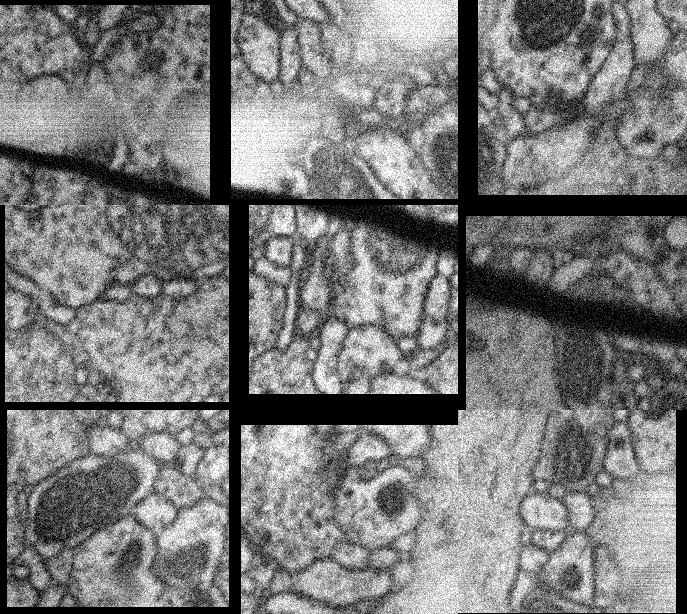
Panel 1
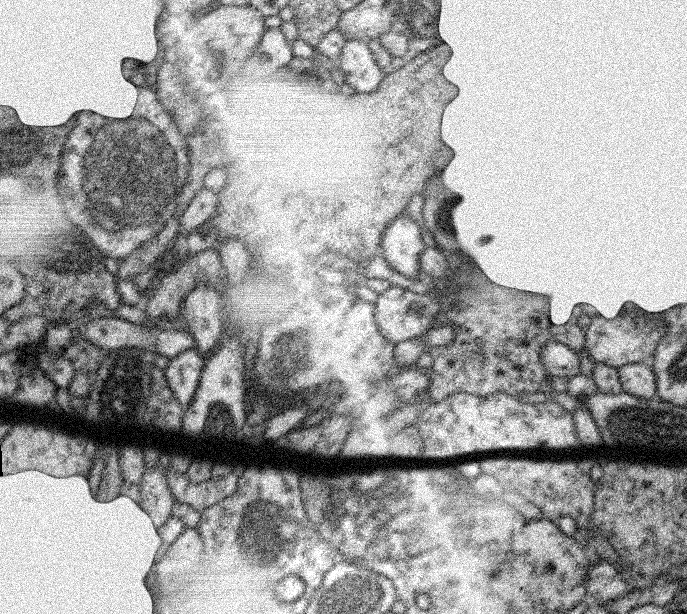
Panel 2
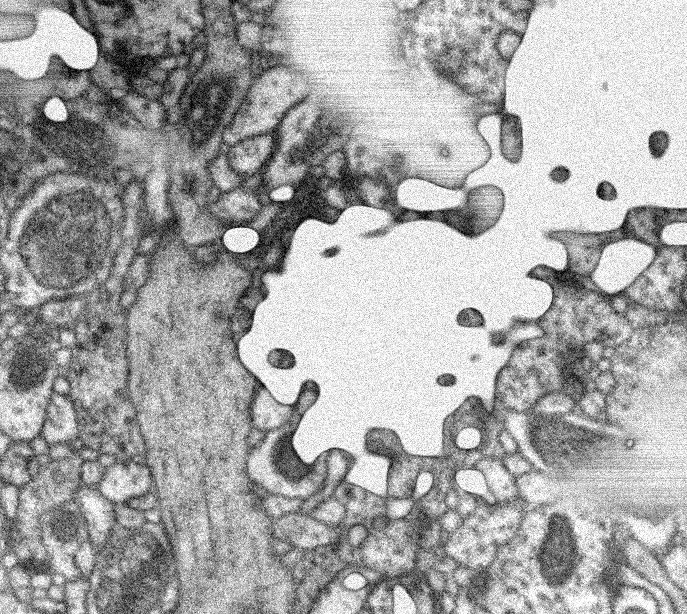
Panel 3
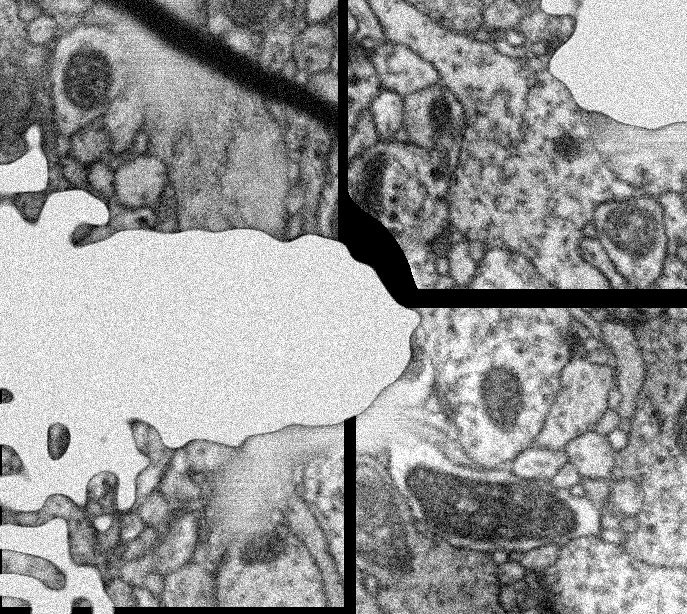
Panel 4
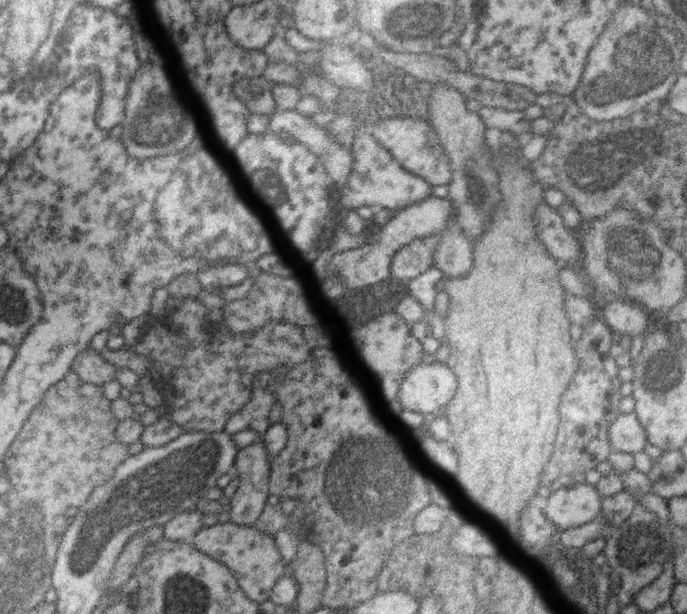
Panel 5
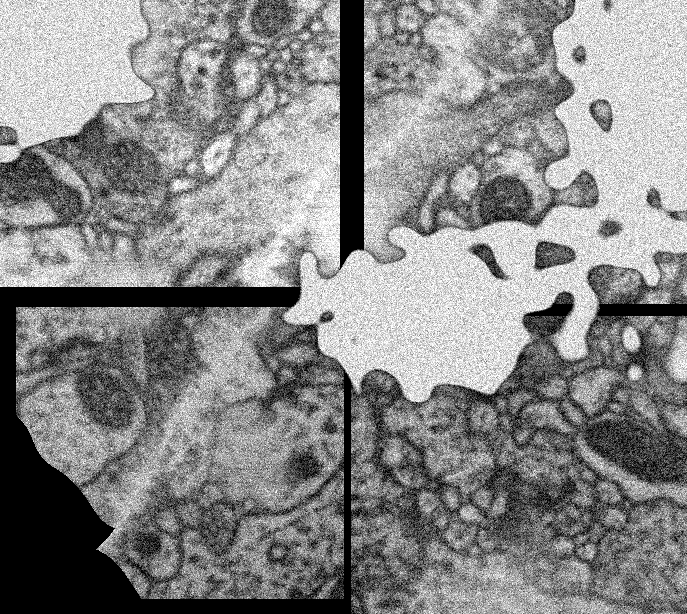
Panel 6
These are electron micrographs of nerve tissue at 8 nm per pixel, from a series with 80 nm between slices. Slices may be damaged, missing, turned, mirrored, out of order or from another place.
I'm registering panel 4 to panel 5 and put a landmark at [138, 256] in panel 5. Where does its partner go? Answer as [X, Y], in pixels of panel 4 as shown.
[571, 110]

